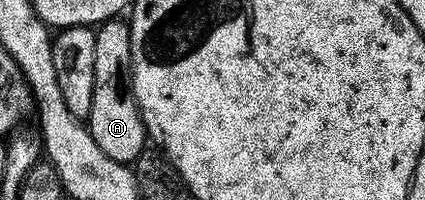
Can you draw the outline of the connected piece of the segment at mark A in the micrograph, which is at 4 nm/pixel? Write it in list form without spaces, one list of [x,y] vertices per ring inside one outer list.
[[[113,19],[103,22],[96,29],[94,43],[94,103],[90,103],[90,115],[86,124],[94,143],[110,155],[110,159],[125,163],[135,162],[145,152],[146,134],[144,120],[130,88],[132,76],[132,44],[128,21]]]

